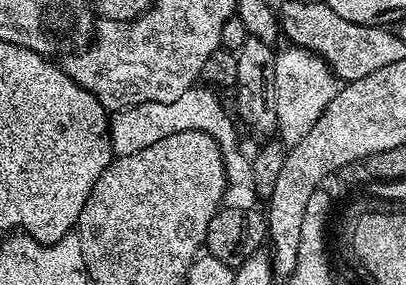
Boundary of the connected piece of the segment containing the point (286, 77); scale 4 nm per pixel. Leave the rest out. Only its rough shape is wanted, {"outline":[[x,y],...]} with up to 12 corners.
{"outline":[[294,44],[275,56],[280,140],[290,148],[329,108],[337,79]]}

